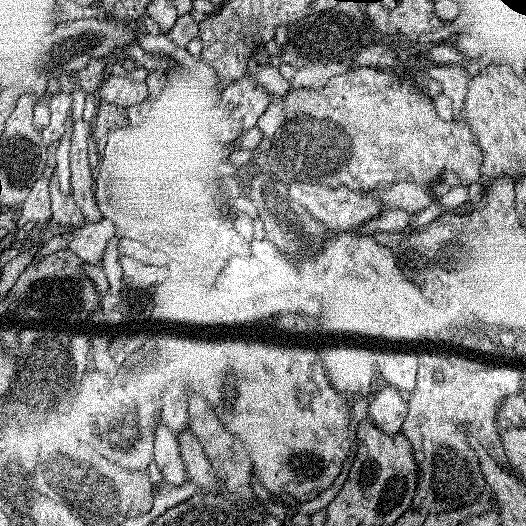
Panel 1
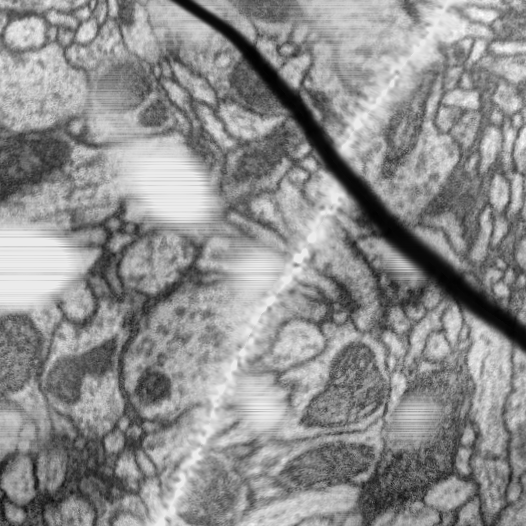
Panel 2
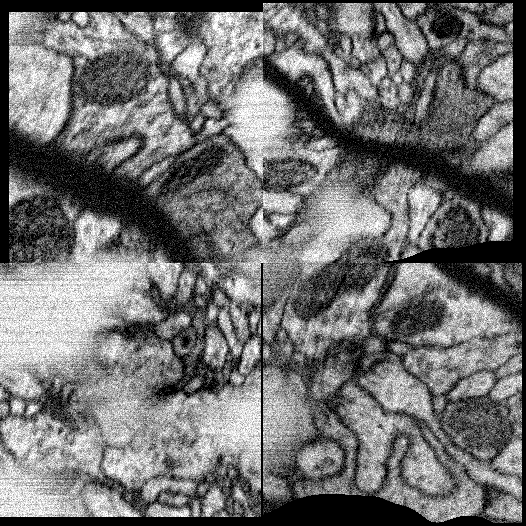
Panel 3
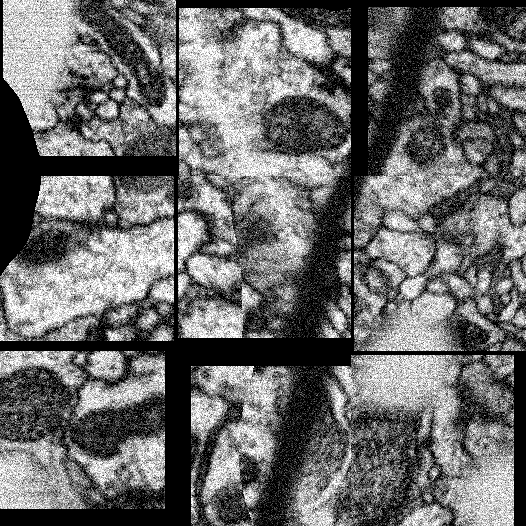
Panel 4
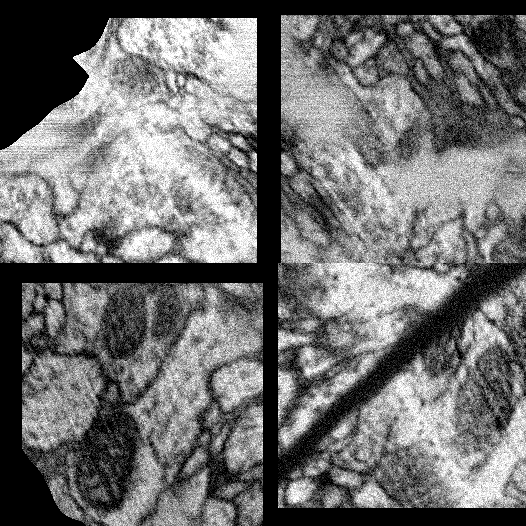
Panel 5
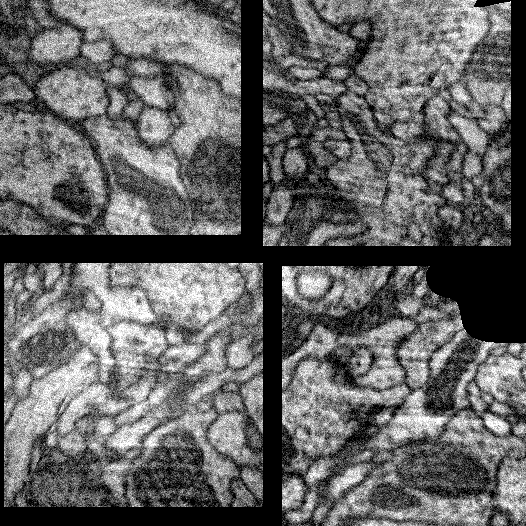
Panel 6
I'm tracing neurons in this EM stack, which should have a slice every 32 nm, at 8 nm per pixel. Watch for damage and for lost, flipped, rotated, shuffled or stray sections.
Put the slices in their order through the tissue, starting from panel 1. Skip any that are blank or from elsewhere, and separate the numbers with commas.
1, 5, 2, 6, 4, 3

